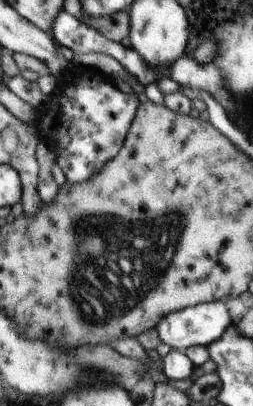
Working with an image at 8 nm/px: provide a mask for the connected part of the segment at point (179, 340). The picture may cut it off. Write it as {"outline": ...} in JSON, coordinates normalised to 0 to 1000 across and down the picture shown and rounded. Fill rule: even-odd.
{"outline":[[[846,741],[759,751],[660,773],[605,810],[625,820],[640,845],[656,845],[684,862],[727,869],[755,852],[818,855],[881,828],[913,800],[921,796],[885,744]]]}

